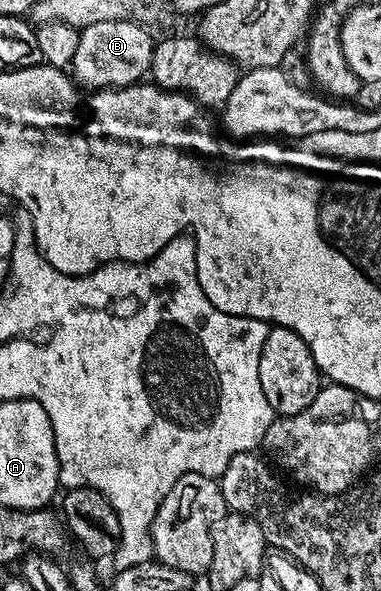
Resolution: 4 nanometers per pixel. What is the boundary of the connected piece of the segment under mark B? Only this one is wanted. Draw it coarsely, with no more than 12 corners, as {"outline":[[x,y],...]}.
{"outline":[[146,25],[80,30],[69,67],[90,92],[142,83],[156,43]]}

